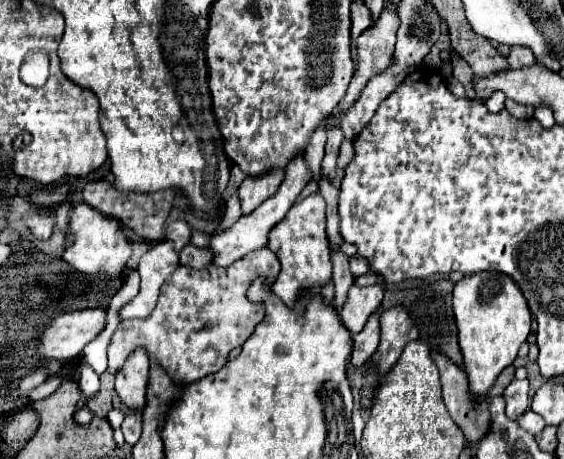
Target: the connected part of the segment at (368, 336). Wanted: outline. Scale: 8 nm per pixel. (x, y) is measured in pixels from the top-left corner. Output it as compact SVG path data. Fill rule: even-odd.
M375 311L363 331L359 331L357 335L353 335L353 353L351 353L351 365L357 367L361 363L365 363L377 349L379 345L379 311Z

